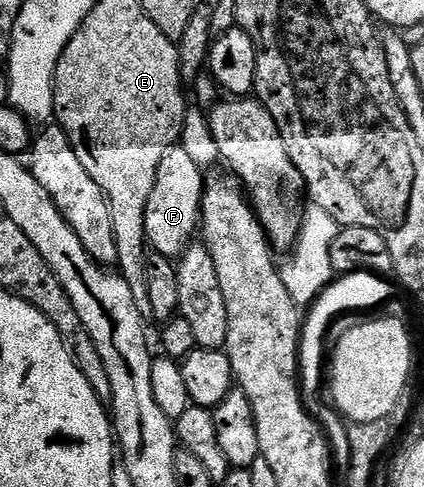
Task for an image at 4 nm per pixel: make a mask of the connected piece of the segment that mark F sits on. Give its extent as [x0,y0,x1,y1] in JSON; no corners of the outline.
[145,144,205,259]

